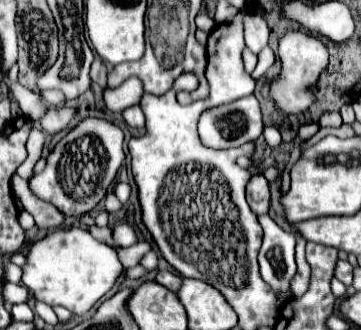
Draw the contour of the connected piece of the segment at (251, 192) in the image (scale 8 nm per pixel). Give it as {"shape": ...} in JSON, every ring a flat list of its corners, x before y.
{"shape":[[251,175,247,183,247,203,257,215,269,211,269,183,263,175]]}

